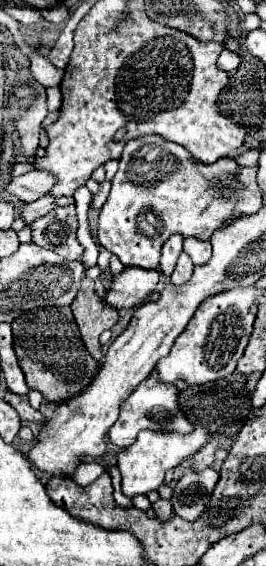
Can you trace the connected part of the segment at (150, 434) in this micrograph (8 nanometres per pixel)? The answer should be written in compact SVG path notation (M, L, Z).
M196 426L190 434L178 434L178 432L154 432L154 430L142 430L136 438L136 442L128 448L124 448L118 454L118 468L122 472L122 492L130 498L138 494L148 494L150 490L156 490L164 482L164 474L168 470L174 470L180 466L186 458L196 454L210 438L212 434Z

